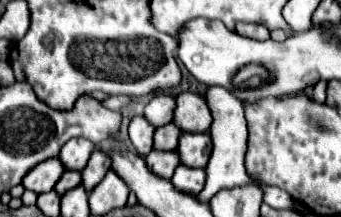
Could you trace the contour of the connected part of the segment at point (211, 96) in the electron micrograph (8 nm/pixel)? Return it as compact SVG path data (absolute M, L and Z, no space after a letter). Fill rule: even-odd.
M210 87L206 91L206 99L208 99L208 105L212 109L212 117L214 117L214 123L210 127L214 151L212 151L210 161L206 165L206 173L208 173L206 185L198 195L202 201L210 201L210 197L214 197L220 189L230 189L230 187L238 187L253 182L246 173L244 165L248 127L246 127L246 119L244 119L242 101L222 87Z

